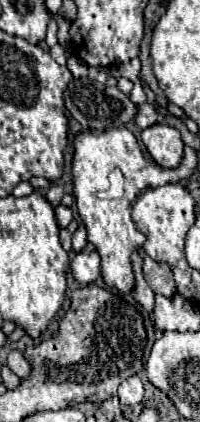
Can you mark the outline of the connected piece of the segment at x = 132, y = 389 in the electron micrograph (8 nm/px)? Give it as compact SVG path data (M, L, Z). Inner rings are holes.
M131 375L125 379L118 387L117 391L120 403L126 406L134 406L142 401L144 396L144 386L139 379L139 375Z

